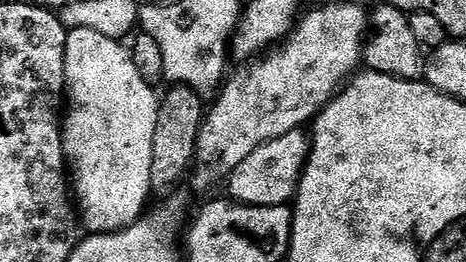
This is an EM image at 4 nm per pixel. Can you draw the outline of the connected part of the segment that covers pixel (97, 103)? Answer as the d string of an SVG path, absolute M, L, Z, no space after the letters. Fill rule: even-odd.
M80 28L71 30L66 36L66 88L65 97L68 105L62 119L62 151L66 157L69 177L72 179L72 194L76 199L76 210L80 215L80 222L87 226L90 234L115 234L118 230L128 228L132 223L143 217L147 209L146 201L152 198L150 181L152 180L152 136L156 136L156 120L158 119L159 95L155 87L149 86L141 79L131 58L131 51L119 39L100 36L100 32Z

